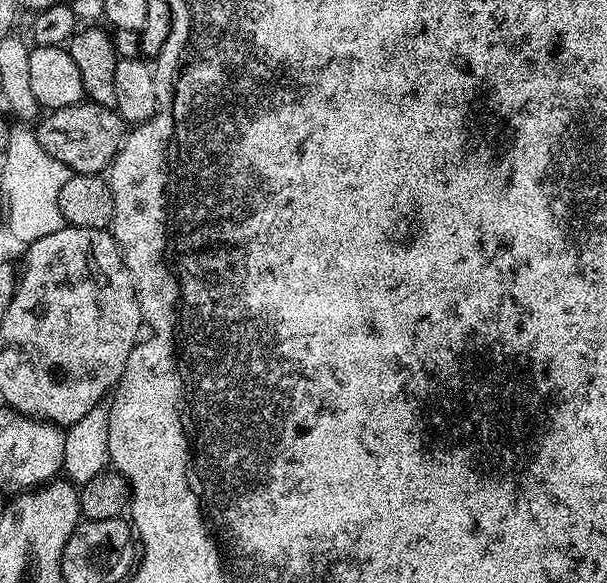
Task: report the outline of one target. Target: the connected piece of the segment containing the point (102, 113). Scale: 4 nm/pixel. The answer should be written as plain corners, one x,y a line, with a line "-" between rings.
82,102
75,106
55,108
42,115
35,133
47,154
58,159
73,174
95,176
104,173
112,165
117,151
121,149
121,142
127,135
127,124
112,107

